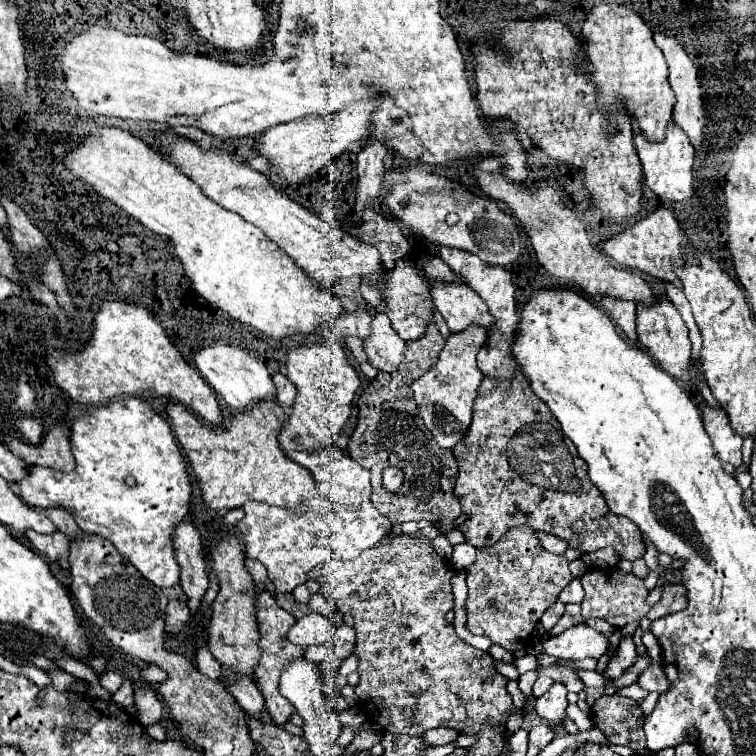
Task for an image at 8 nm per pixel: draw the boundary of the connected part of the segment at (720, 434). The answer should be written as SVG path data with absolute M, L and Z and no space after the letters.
M707 403L701 405L701 417L705 423L705 429L713 441L713 447L723 463L731 463L739 467L743 463L741 459L741 445L743 439L729 427L729 417L721 407L709 407Z

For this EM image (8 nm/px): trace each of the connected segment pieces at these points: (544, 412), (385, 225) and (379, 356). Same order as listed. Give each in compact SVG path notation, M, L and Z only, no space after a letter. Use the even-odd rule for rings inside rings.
M517 373L513 379L489 379L485 375L473 409L473 421L465 439L453 449L459 469L455 497L459 499L463 511L471 515L471 519L461 525L469 544L476 548L493 545L511 527L529 525L537 531L567 541L569 549L577 549L581 553L613 547L619 559L635 561L645 555L641 531L635 525L621 525L621 517L609 511L601 491L589 483L587 463L577 455L573 443L565 439L557 419L553 419L549 407L533 393L523 373ZM569 459L573 459L575 465L575 479L569 479Z
M365 209L361 221L351 231L359 241L367 241L377 247L385 269L393 269L397 259L409 253L409 241L393 217L381 215L375 209Z
M375 313L371 321L371 333L363 339L363 351L373 367L383 371L395 371L403 359L405 341L393 331L387 315Z

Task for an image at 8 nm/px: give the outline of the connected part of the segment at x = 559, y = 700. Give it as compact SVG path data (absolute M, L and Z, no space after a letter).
M553 683L549 691L535 699L535 711L549 725L559 725L567 709L567 689L563 683Z

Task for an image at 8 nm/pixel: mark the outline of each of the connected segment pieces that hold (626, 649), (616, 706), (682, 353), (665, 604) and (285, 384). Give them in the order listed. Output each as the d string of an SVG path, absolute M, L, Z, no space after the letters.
M625 635L619 645L617 651L613 655L613 659L609 661L607 669L603 671L603 675L611 681L619 679L623 673L627 673L627 669L637 661L637 651L635 651L635 643L633 643L633 635Z
M601 695L595 699L591 707L591 719L595 727L607 737L611 745L625 745L633 751L645 749L645 735L643 735L643 711L637 707L637 701L621 697L621 695Z
M665 293L655 295L657 303L653 303L653 307L641 307L641 303L637 303L637 339L653 355L653 359L661 369L665 369L673 377L679 377L681 381L689 381L691 377L687 373L687 363L691 355L691 343L687 327L681 319L681 313L671 303L671 299Z
M675 583L675 587L663 585L661 599L659 599L659 603L655 603L655 607L651 607L647 617L659 619L659 617L665 617L669 613L677 613L685 607L685 603L687 603L687 595L685 595L685 589L681 583Z
M275 373L273 375L273 383L277 387L277 399L283 405L291 405L293 397L295 397L295 385L291 385L291 381L283 373Z

